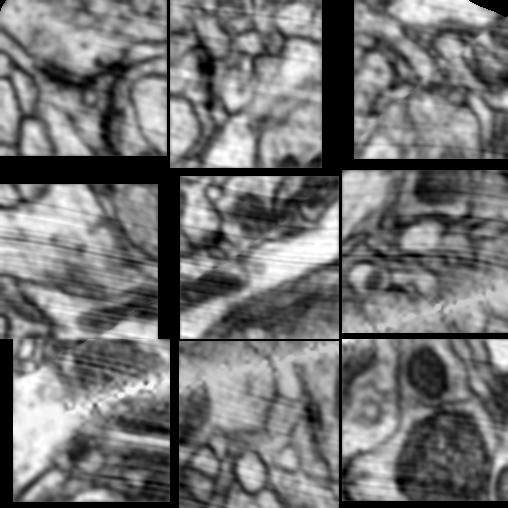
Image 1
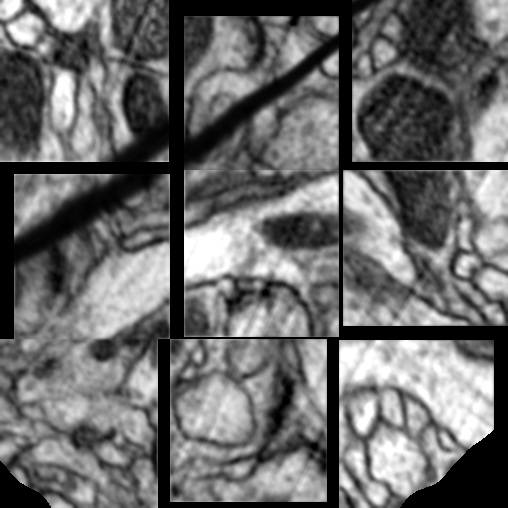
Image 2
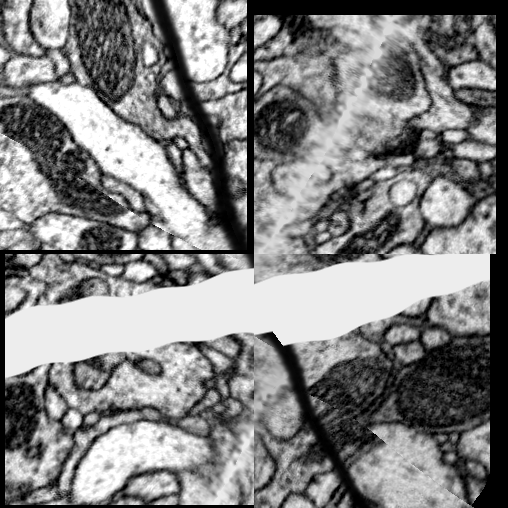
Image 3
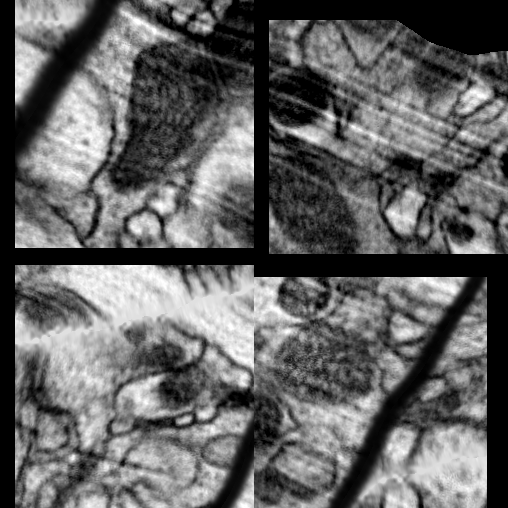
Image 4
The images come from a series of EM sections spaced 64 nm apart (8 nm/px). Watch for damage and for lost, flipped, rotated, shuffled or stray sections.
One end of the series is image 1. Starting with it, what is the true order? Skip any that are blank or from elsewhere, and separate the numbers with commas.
1, 2, 4, 3

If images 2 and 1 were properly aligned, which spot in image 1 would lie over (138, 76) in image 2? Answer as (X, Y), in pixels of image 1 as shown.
(437, 395)

